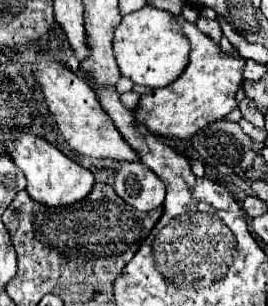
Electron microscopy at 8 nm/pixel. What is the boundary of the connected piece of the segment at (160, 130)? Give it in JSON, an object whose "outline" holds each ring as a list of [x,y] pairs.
{"outline":[[[177,16],[177,22],[183,26],[183,32],[191,42],[191,62],[187,72],[183,72],[171,86],[155,88],[145,94],[139,102],[139,108],[135,110],[135,118],[139,118],[139,122],[143,122],[143,126],[147,126],[157,136],[189,140],[199,128],[227,116],[233,108],[237,108],[235,94],[243,82],[243,68],[247,60],[239,56],[237,50],[233,50],[233,54],[225,54],[217,42],[207,38],[185,18]]]}

